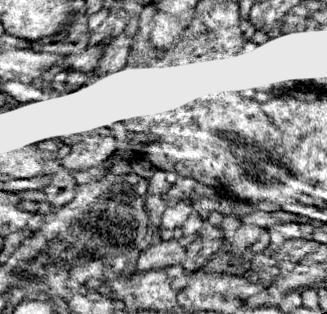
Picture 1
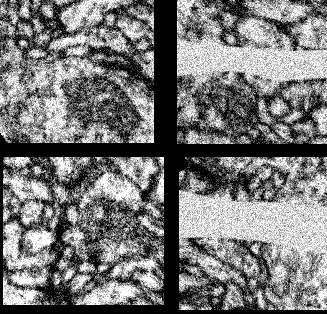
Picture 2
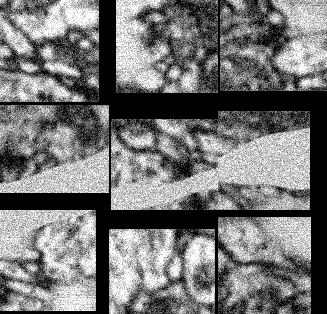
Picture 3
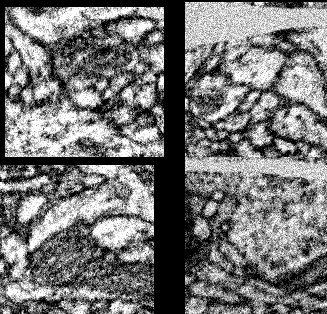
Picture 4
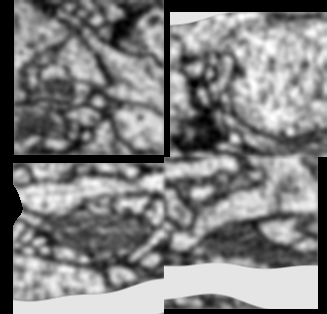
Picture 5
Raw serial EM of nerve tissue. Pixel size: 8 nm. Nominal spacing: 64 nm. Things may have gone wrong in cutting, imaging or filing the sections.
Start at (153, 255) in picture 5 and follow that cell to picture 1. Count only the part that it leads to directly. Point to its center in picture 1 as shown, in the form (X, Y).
(173, 217)

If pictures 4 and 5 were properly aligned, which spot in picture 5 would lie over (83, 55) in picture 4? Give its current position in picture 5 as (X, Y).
(96, 229)

